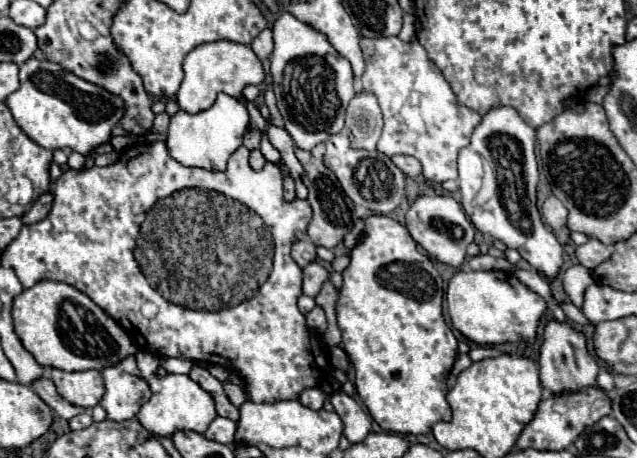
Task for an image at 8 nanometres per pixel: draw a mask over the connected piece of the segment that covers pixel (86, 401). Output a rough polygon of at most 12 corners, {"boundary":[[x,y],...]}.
{"boundary":[[100,370],[48,374],[58,394],[92,408],[104,394]]}

